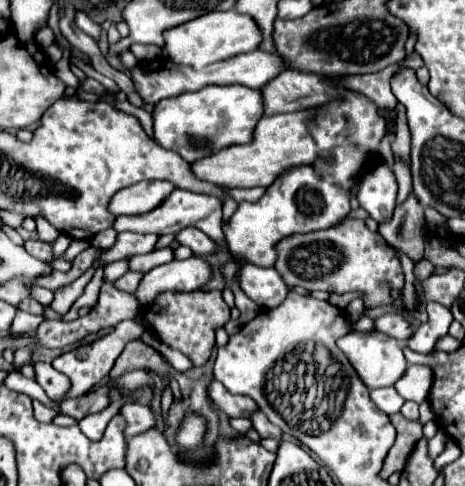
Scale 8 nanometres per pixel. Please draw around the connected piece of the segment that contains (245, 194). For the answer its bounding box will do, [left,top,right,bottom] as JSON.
[229,187,265,203]

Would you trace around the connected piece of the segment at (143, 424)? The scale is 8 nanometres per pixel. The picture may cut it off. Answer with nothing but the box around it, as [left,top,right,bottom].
[121,403,155,437]

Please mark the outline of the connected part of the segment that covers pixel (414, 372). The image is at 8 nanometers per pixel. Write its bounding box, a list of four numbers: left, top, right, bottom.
[395,365,431,403]

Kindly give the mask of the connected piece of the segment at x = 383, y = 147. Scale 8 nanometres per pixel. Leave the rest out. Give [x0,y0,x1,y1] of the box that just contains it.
[379,132,393,168]

